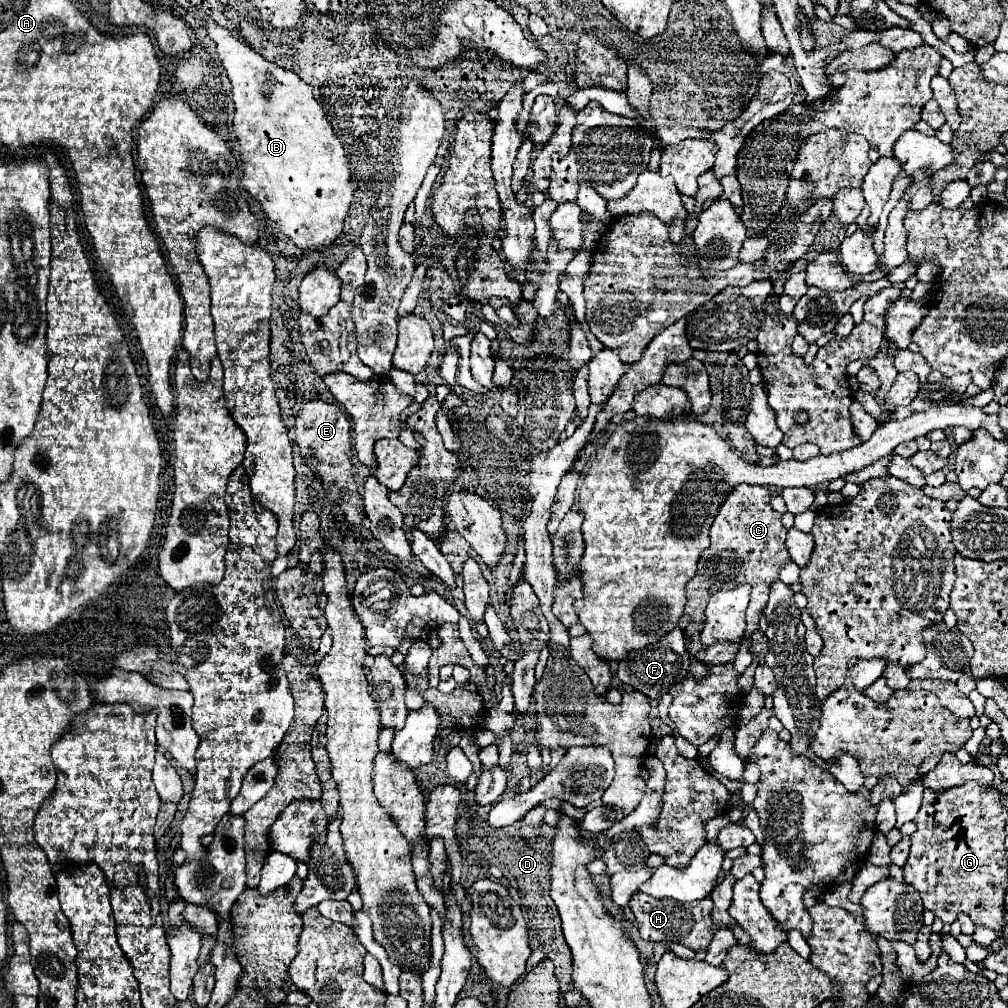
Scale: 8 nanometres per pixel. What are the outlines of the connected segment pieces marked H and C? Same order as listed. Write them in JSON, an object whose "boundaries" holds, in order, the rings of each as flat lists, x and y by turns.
{"boundaries":[[[636,893,630,899,632,913,636,915,636,927,644,941,664,941,664,943,680,943,690,947,692,951,702,951,710,945,714,931,718,929,712,921,712,899,704,897,696,903,682,905,670,899,654,899,646,893]],[[738,485,726,499,726,503,720,507,714,525,710,529,710,547,702,553,700,563,698,563,698,571,694,575,694,579,686,585,686,595,688,595,688,603,686,603,686,615,692,617,692,623,686,627,686,637,688,641,688,651,694,659,698,661,706,661,706,665,720,665,720,663,728,663,736,657,740,643,718,643,712,647,702,647,700,643,700,631,702,631,702,619,704,619,704,609,708,605,708,599,720,591,720,589,734,589,740,583,748,583,752,587,752,595,750,595,750,605,748,605,748,627,746,633,754,633,758,629,758,619,760,613,766,607,768,601,768,591,774,579,778,579,778,573,782,569,782,565,790,559,784,539,786,539,786,527,782,525,782,515,776,513,770,507,770,493,766,487,758,487,758,485]]]}

